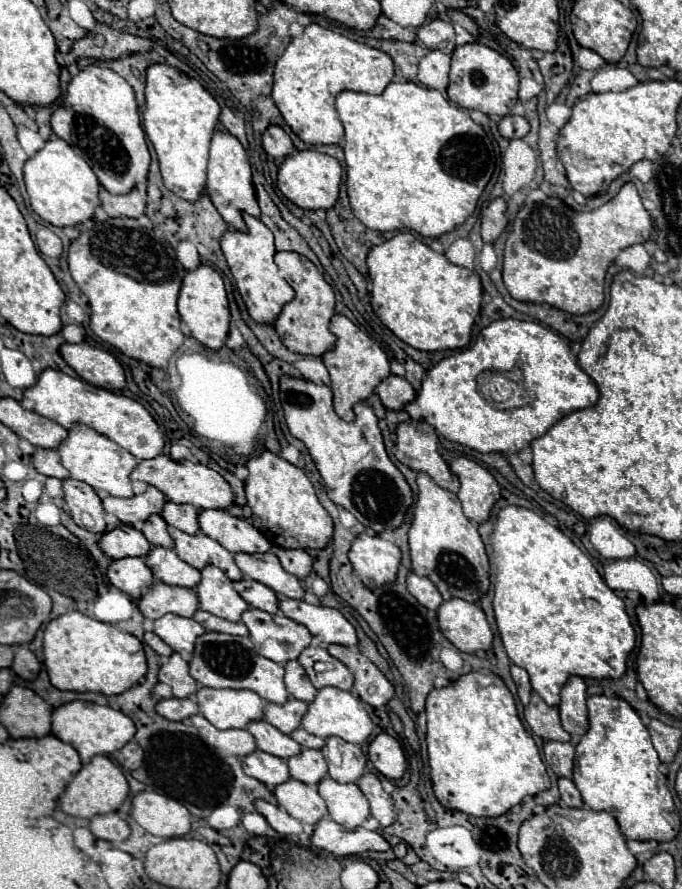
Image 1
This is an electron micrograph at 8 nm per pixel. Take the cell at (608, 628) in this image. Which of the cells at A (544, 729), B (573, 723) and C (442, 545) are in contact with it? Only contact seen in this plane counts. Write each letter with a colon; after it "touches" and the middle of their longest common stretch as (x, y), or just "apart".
A: touches (543, 699)
B: touches (564, 684)
C: touches (489, 565)

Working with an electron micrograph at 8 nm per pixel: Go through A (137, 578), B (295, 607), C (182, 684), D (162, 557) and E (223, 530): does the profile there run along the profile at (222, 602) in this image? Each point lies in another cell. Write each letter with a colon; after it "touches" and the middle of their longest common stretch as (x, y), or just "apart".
A: apart
B: apart
C: apart
D: touches (200, 579)
E: apart

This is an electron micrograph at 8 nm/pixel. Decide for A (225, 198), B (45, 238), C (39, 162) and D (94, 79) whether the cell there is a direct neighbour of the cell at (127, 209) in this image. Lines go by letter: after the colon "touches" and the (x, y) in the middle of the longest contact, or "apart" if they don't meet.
A: apart
B: apart
C: touches (99, 197)
D: touches (120, 193)

